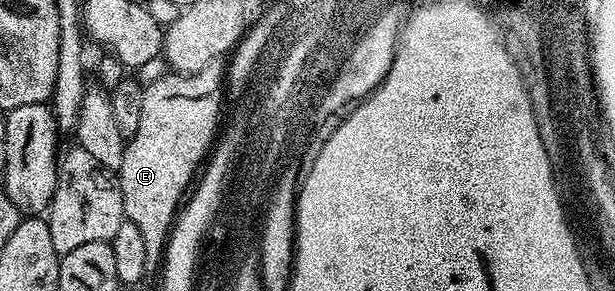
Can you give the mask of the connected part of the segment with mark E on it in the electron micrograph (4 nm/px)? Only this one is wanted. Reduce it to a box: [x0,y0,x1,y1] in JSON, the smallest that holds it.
[117,72,223,272]

